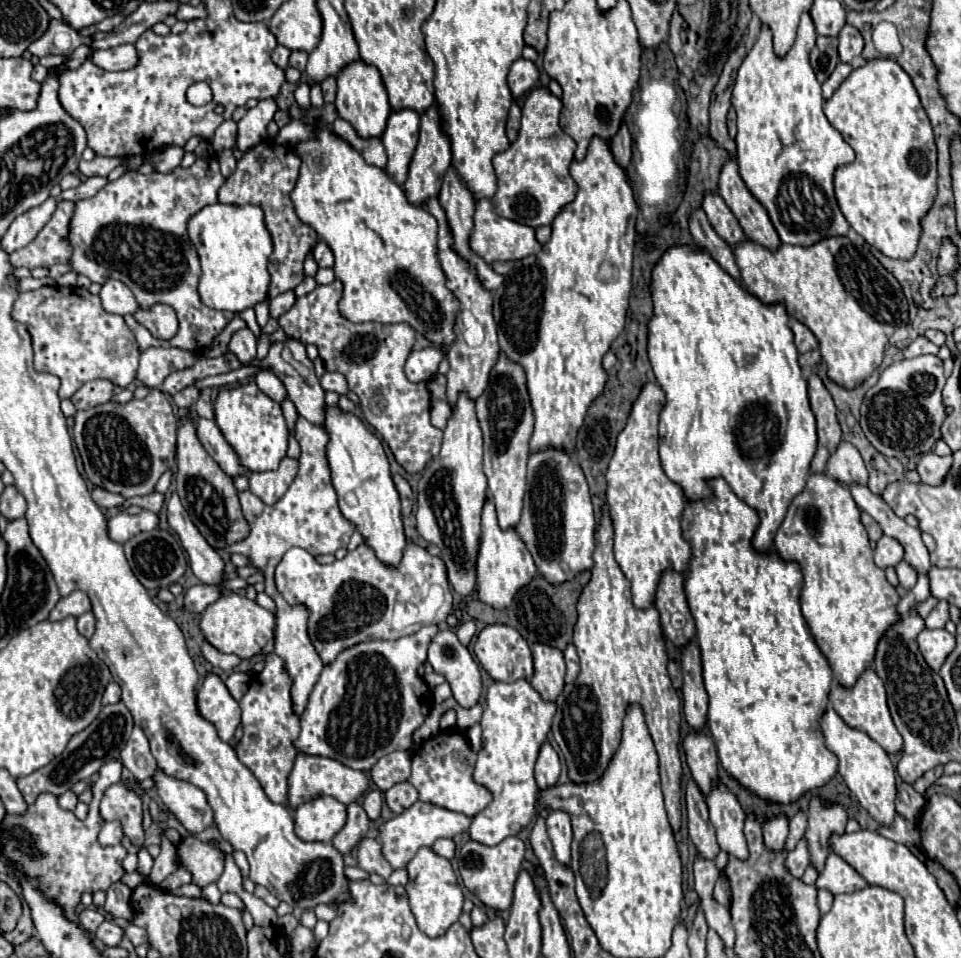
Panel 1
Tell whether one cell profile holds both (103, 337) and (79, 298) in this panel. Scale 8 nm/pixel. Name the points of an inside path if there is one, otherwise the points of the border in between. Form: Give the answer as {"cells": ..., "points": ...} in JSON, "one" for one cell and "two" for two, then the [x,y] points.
{"cells":"one","points":[[93,319]]}

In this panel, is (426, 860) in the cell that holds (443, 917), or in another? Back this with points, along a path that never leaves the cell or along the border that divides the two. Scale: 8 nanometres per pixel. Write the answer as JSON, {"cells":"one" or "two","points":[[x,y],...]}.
{"cells":"one","points":[[435,898],[427,886]]}

